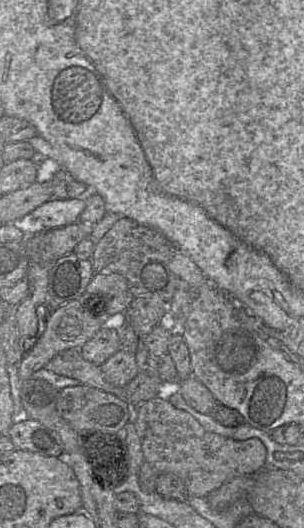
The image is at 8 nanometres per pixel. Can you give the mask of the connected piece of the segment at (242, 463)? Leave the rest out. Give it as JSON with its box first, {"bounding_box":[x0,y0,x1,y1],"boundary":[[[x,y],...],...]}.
{"bounding_box":[136,392,266,497],"boundary":[[[166,392],[137,406],[136,431],[141,441],[144,460],[151,463],[159,473],[174,473],[185,483],[189,496],[207,497],[223,484],[243,475],[255,475],[265,467],[266,448],[256,438],[240,441],[206,431],[189,413],[175,408],[167,400]]]}

